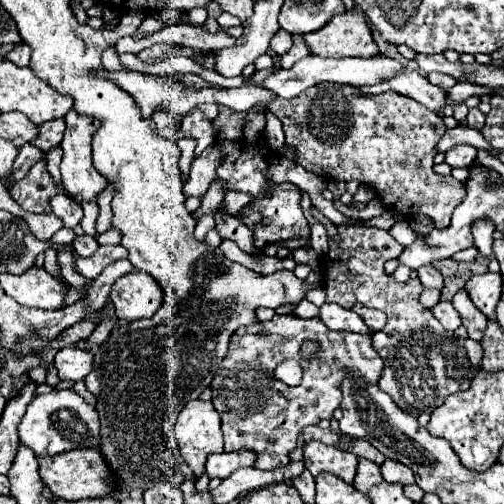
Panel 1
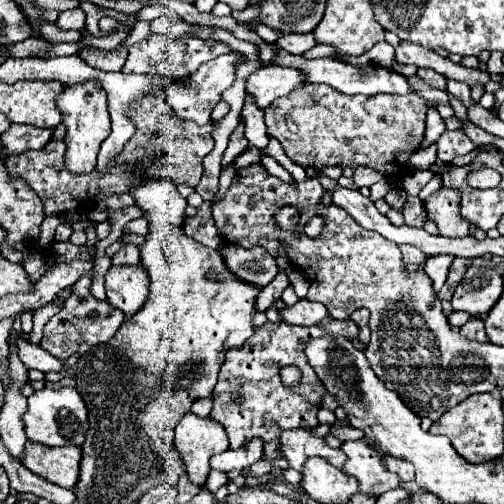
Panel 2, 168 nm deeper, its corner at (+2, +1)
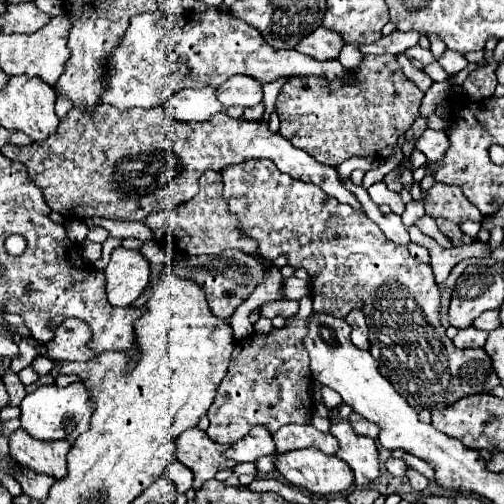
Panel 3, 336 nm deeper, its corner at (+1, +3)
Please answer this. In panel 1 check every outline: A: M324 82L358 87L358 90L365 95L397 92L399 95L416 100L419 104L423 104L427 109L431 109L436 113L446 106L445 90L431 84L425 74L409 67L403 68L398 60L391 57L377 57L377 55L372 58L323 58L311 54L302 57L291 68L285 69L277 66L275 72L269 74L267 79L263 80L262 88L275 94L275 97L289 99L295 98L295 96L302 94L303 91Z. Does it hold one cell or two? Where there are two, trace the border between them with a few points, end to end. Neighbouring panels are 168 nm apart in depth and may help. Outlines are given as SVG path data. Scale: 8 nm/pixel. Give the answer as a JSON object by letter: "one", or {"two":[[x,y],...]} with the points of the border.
{"A":{"two":[[404,68],[392,77],[377,81],[371,85],[360,85],[358,87]]}}

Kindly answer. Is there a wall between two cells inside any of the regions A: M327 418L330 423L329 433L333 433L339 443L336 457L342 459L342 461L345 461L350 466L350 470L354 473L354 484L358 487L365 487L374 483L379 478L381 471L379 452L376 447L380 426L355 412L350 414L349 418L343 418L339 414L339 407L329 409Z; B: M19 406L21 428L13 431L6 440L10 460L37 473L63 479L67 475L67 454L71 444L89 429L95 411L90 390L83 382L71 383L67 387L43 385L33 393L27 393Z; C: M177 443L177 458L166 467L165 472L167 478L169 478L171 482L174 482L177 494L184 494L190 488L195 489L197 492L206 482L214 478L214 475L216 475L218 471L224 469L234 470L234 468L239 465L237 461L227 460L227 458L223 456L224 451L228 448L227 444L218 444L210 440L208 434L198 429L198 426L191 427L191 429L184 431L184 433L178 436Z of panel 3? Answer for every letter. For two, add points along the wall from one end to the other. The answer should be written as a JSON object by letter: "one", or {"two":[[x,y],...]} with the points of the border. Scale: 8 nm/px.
{"A":{"two":[[349,418],[351,426],[359,434],[369,436],[375,440]]},"B":{"two":[[20,428],[41,440],[65,438],[71,443]]},"C":{"two":[[176,458],[191,472],[191,487]]}}

